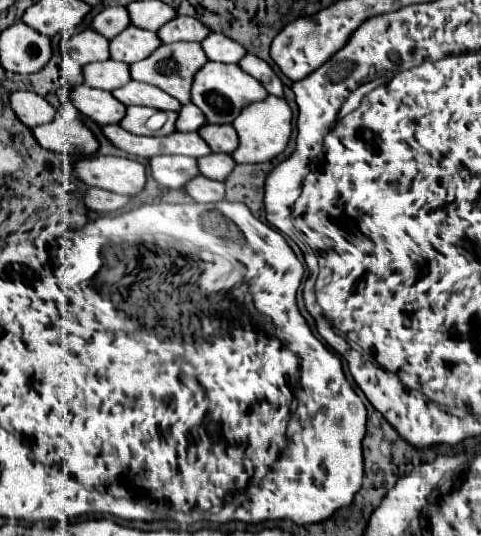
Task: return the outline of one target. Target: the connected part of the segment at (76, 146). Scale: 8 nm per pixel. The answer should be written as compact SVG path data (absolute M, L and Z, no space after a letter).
M55 115L51 123L37 125L31 131L43 149L57 151L63 155L75 155L75 157L93 155L99 147L93 133L79 119L63 123L63 119Z

